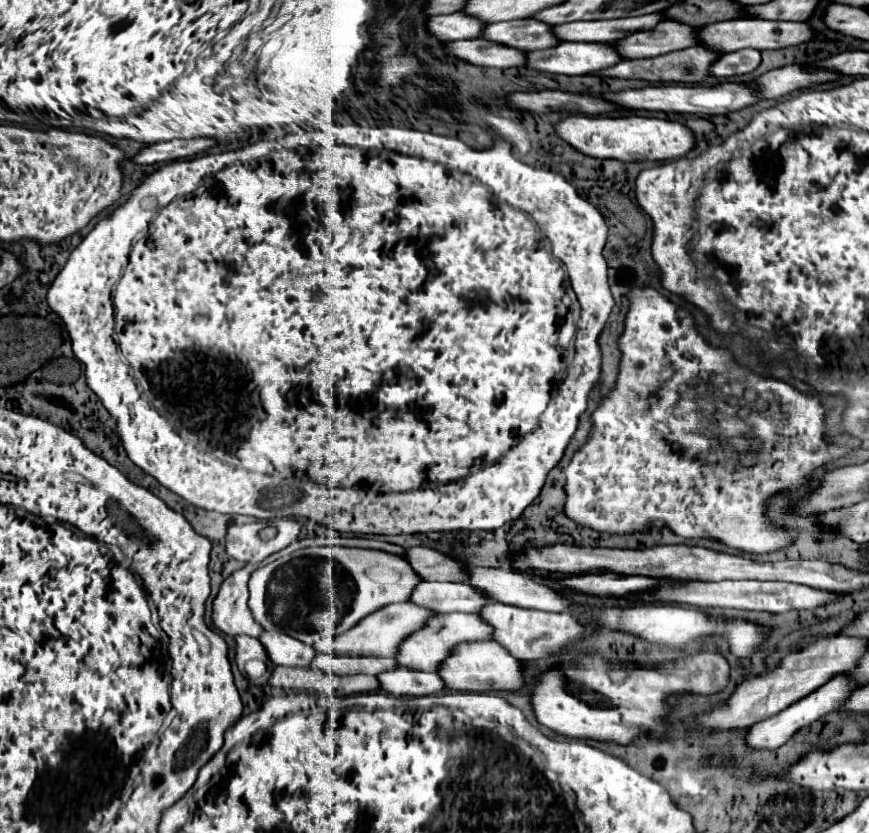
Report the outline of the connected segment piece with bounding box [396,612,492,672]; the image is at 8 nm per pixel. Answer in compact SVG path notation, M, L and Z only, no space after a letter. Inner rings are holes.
M452 612L452 614L434 614L426 620L426 624L406 636L396 650L396 664L410 670L420 672L436 672L438 664L450 654L454 644L466 642L466 640L490 640L492 628L480 620L476 614L464 614L464 612Z

